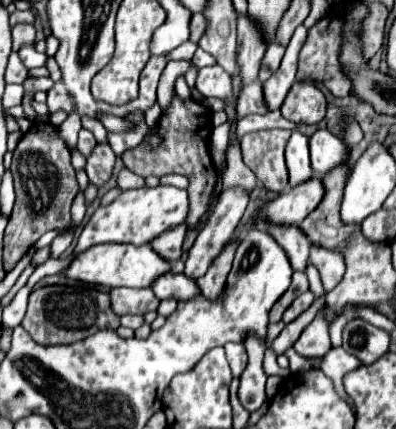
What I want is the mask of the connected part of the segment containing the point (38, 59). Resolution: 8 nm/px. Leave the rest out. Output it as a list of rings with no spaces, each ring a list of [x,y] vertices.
[[[30,44],[22,46],[18,54],[20,54],[20,58],[22,58],[22,62],[24,62],[26,68],[36,68],[36,66],[44,66],[46,64],[46,54],[36,52],[34,46],[30,46]]]

